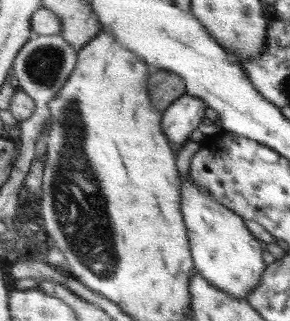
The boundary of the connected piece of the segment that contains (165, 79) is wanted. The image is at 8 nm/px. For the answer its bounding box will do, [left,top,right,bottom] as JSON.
[149,69,187,113]

